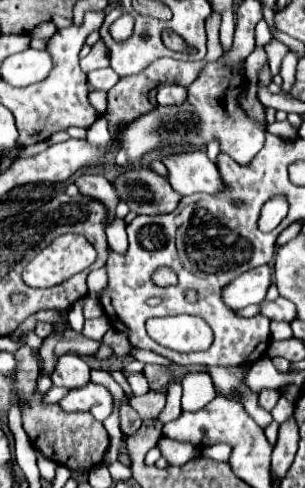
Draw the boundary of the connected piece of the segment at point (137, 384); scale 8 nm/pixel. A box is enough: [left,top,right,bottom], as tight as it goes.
[126,372,148,396]

